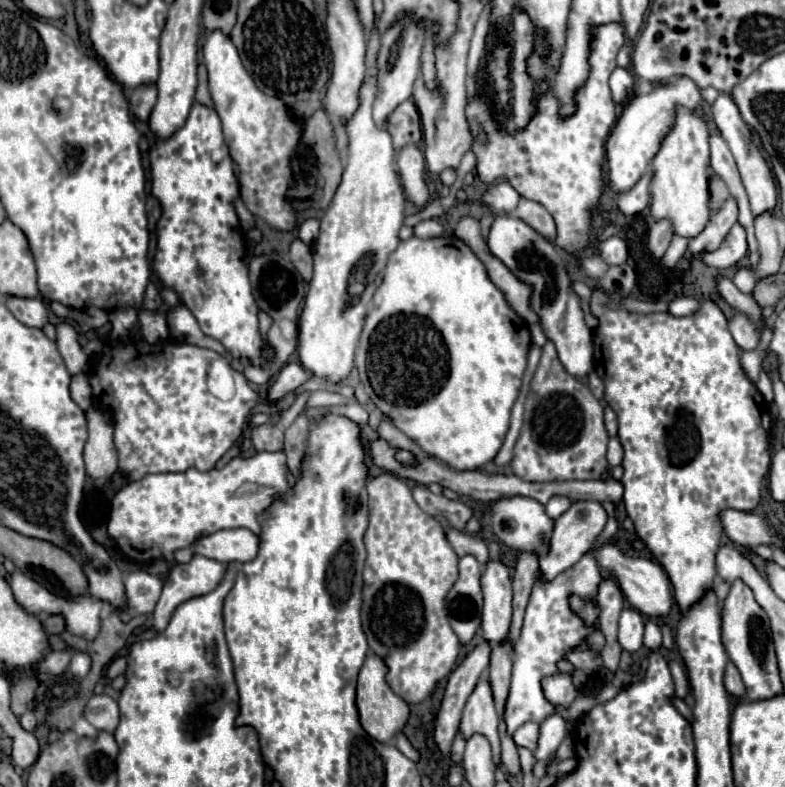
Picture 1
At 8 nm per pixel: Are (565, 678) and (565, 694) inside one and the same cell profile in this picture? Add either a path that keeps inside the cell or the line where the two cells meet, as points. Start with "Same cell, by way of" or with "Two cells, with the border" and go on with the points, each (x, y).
Same cell, by way of (559, 687)

